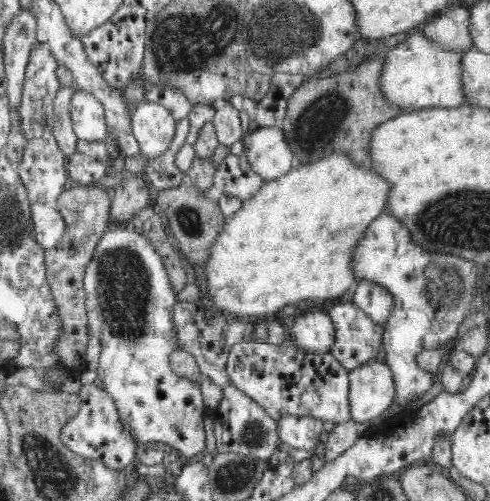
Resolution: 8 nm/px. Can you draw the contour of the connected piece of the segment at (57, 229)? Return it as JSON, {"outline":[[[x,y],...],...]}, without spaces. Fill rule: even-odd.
{"outline":[[[43,202],[33,203],[33,225],[38,243],[49,249],[61,246],[69,229],[57,205]]]}

